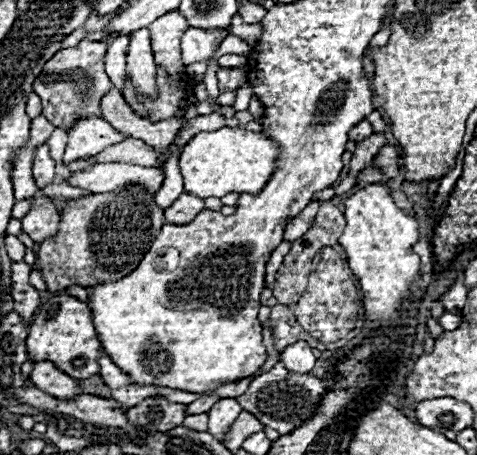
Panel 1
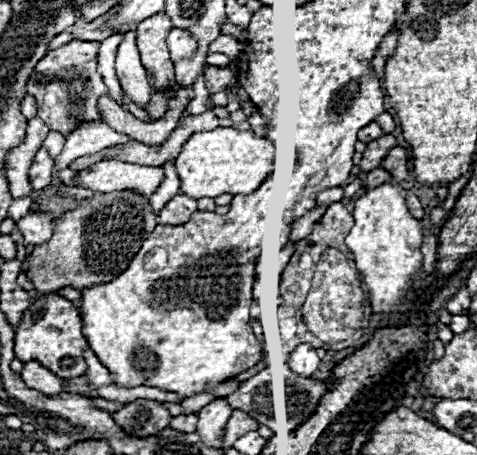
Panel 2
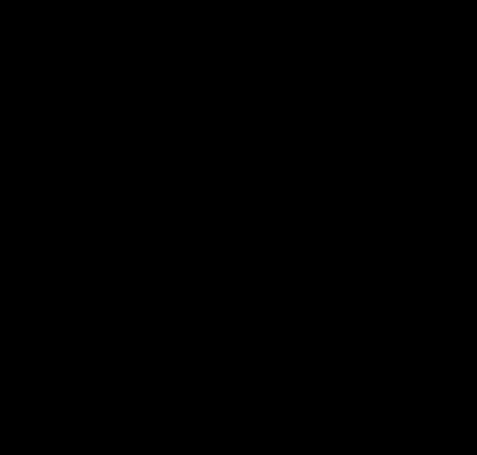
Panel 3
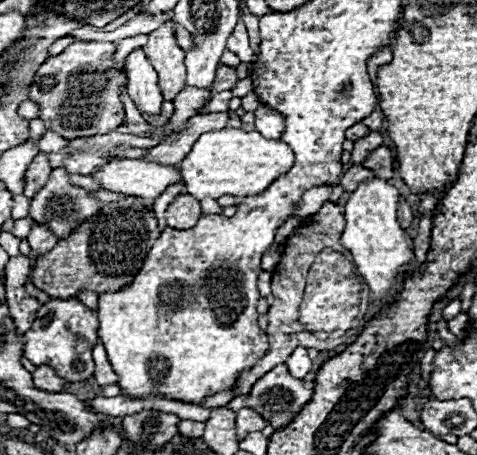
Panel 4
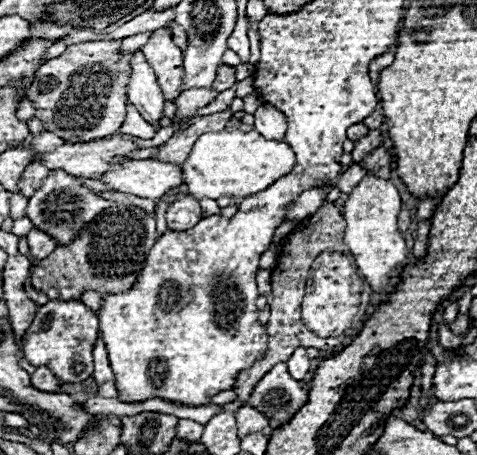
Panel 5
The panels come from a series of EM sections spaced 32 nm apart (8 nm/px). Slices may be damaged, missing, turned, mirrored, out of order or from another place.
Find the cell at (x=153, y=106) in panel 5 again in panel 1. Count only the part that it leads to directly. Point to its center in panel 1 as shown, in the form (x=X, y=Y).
(x=141, y=69)

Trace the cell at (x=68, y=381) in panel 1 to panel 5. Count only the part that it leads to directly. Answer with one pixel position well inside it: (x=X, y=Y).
(x=43, y=381)

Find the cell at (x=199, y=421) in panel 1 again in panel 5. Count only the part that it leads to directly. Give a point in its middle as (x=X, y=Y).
(x=190, y=431)

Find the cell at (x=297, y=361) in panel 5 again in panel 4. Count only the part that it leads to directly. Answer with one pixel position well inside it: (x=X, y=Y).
(x=299, y=365)

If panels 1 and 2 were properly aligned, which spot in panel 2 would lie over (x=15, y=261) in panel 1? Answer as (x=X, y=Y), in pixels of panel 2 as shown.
(x=6, y=261)

